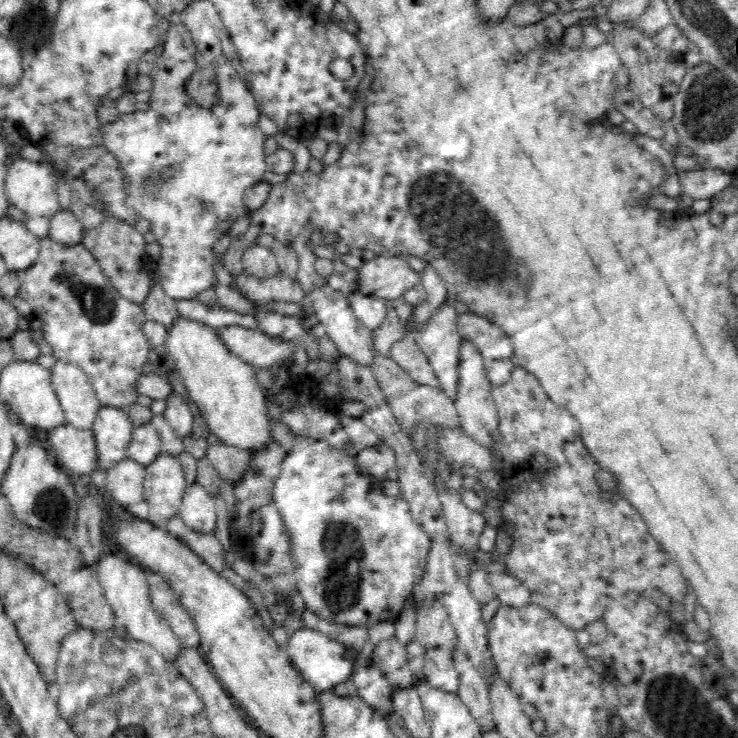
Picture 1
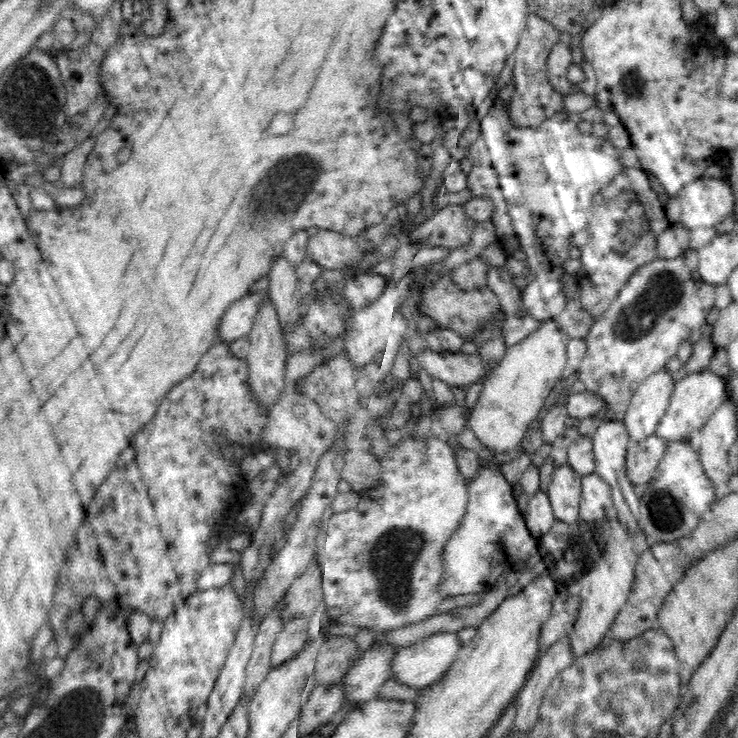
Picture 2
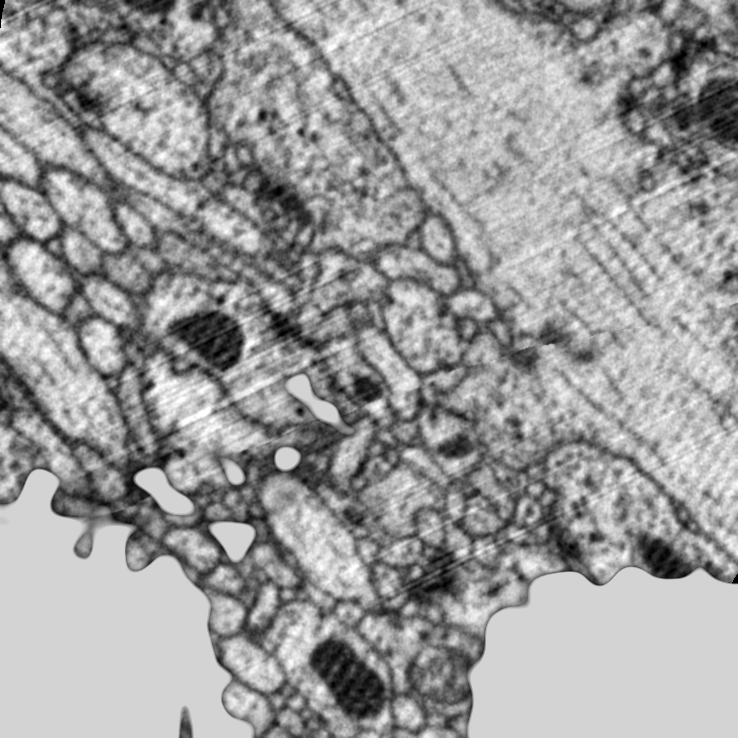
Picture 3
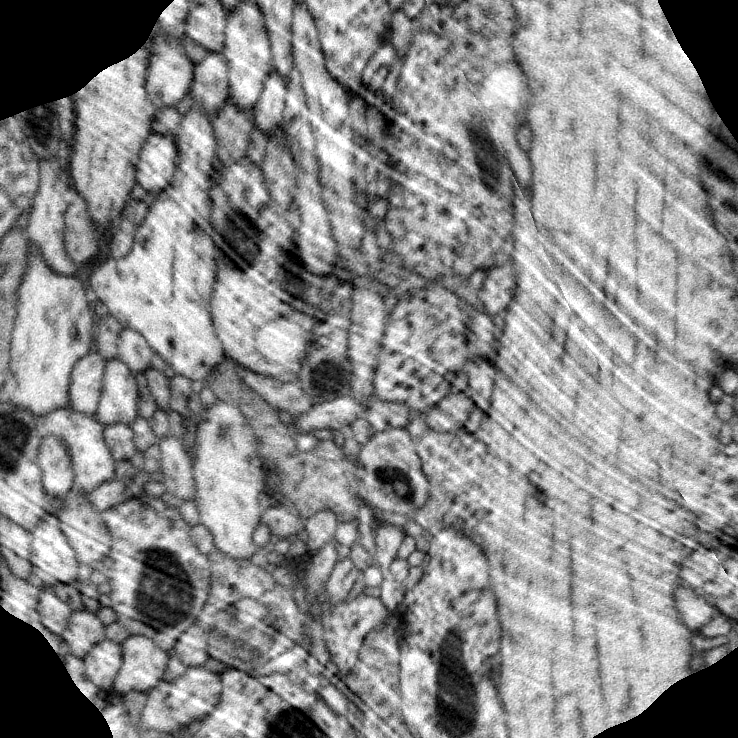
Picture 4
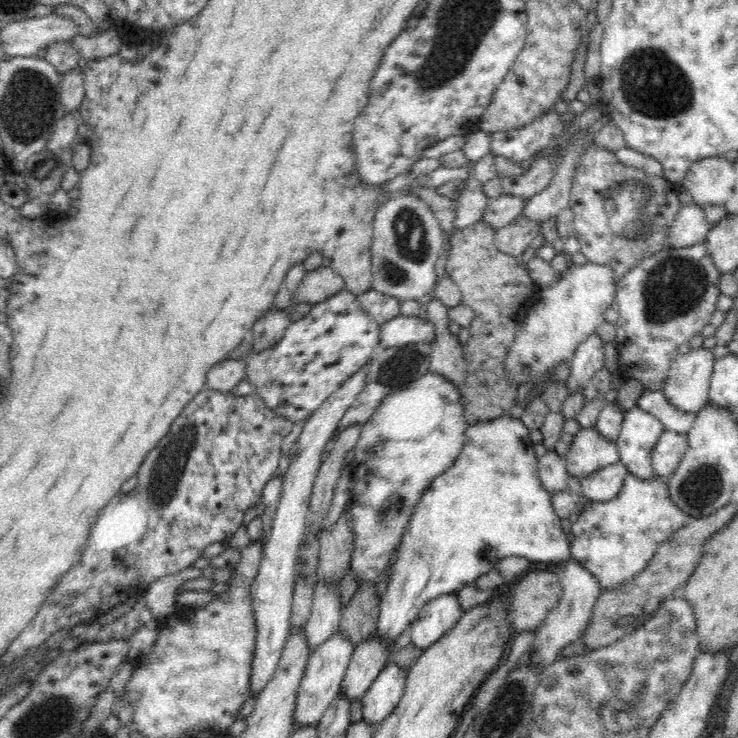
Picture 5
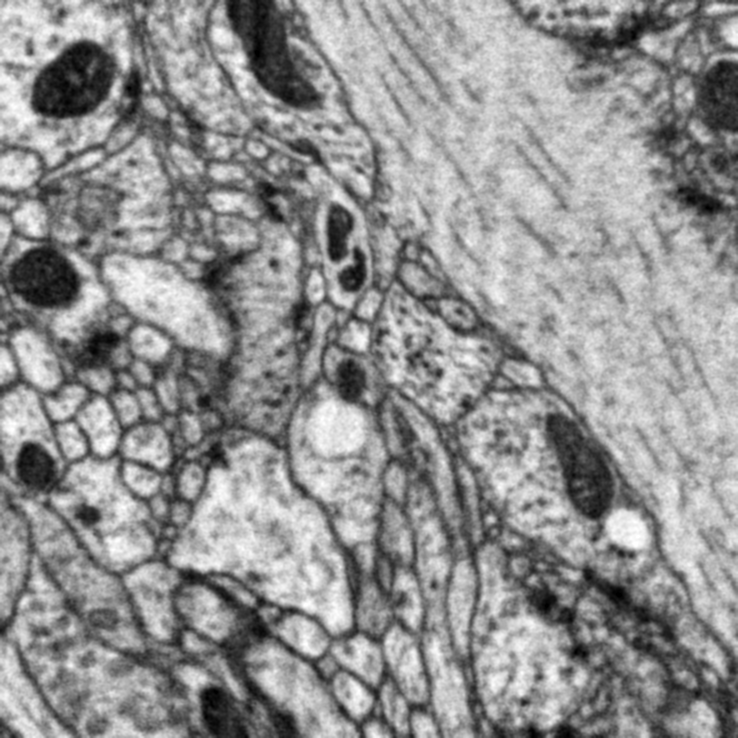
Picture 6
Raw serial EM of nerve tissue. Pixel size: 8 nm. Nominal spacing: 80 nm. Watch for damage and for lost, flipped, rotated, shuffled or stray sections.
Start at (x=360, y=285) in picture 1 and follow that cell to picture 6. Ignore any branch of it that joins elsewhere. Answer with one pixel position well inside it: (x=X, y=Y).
(x=414, y=277)

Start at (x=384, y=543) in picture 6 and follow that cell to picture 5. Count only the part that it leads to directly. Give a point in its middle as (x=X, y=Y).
(x=335, y=551)

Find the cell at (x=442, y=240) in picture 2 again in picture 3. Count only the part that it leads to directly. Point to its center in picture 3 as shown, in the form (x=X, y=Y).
(x=480, y=519)

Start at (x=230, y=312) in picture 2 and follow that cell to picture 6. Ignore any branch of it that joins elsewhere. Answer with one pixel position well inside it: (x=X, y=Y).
(x=526, y=375)

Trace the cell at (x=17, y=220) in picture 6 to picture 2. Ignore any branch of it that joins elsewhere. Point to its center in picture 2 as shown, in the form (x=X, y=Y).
(x=675, y=240)

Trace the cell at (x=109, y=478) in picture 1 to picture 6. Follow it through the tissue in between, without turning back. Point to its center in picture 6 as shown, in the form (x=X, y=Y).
(x=145, y=483)

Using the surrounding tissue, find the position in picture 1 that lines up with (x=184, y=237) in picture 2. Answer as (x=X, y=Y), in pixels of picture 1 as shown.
(x=552, y=256)

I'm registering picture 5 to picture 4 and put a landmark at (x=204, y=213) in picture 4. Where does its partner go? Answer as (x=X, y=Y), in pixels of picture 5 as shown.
(x=410, y=557)

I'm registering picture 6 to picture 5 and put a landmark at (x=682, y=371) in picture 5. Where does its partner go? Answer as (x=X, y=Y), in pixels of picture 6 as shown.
(x=49, y=359)

